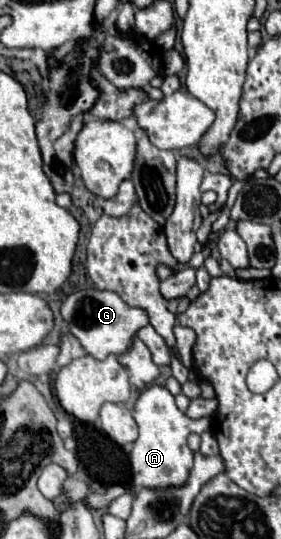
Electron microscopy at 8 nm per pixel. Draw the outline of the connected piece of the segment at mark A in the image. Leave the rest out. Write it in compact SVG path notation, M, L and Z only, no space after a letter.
M149 386L141 392L135 402L133 418L139 426L139 438L131 452L133 484L139 488L169 488L185 484L189 470L193 468L193 452L187 446L187 436L191 433L201 435L211 429L212 418L191 420L175 406L175 398L163 386Z

